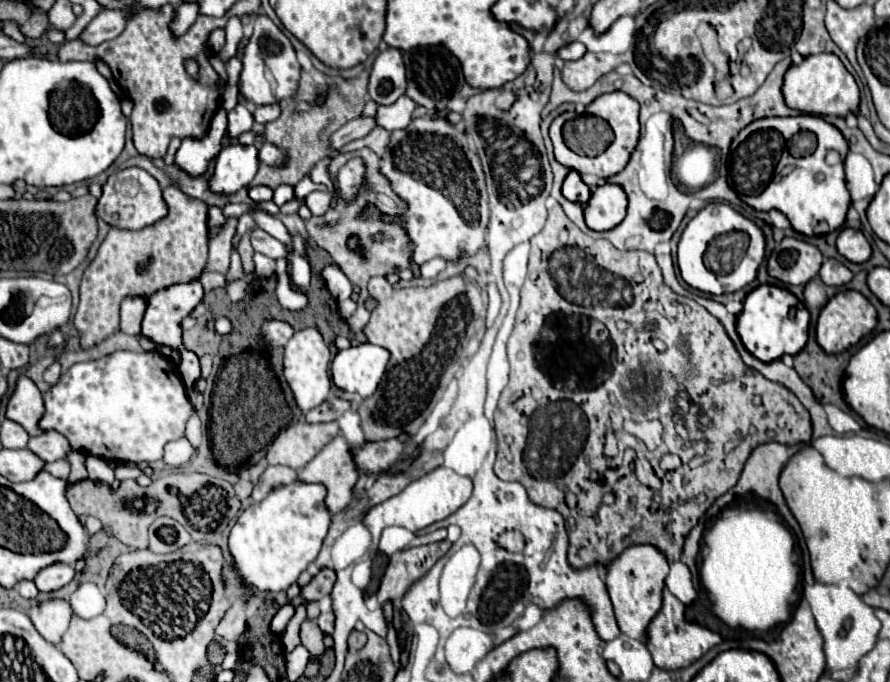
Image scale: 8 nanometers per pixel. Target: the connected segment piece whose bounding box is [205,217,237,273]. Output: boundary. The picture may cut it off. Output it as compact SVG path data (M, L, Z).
M229 217L223 231L209 241L209 259L205 271L219 271L225 273L229 267L229 255L231 255L231 237L235 235L237 217Z

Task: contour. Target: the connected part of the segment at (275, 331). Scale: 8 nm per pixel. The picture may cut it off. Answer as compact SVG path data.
M267 321L263 325L263 339L269 345L285 345L285 341L289 341L293 333L295 333L293 327L283 321Z

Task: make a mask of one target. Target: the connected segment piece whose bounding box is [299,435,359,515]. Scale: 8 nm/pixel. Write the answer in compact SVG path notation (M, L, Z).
M337 435L301 473L299 481L303 483L321 483L327 489L325 505L331 515L343 511L353 495L351 489L359 473L353 465L347 441Z

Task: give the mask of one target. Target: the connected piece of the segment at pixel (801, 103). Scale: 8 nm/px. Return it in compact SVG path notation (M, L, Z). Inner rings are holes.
M817 53L803 59L801 65L791 65L785 73L783 97L791 109L811 113L811 115L837 115L847 117L849 113L859 111L859 87L853 75L845 69L837 55Z

